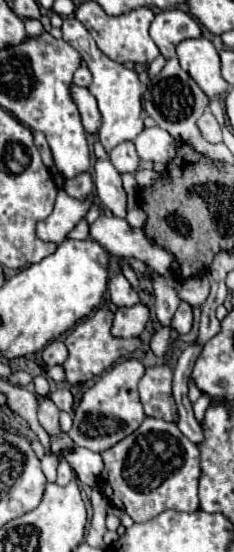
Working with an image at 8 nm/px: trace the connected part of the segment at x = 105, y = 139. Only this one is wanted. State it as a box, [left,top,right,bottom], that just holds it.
[62,16,147,152]

